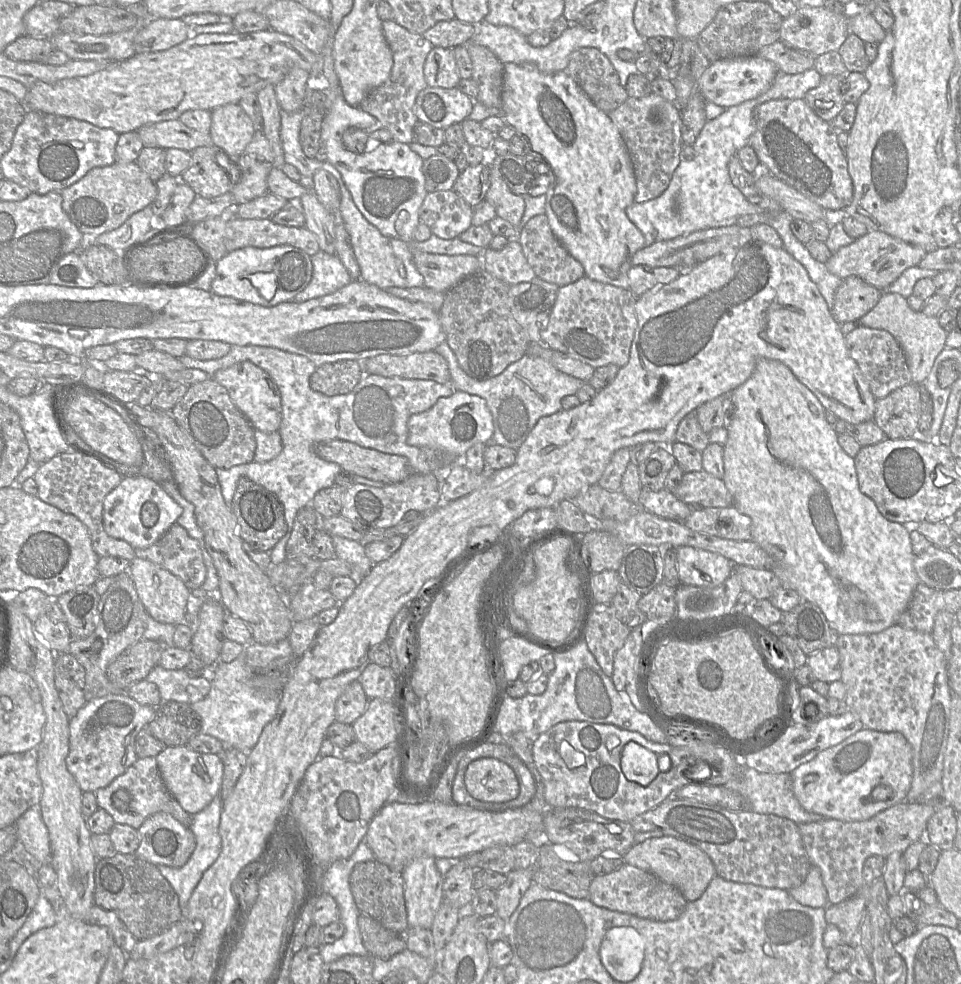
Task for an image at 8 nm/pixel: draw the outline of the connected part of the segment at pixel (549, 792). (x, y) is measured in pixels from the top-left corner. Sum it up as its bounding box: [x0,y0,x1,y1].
[532,721,697,823]

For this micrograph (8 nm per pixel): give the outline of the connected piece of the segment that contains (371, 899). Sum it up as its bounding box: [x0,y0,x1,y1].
[349,860,408,933]

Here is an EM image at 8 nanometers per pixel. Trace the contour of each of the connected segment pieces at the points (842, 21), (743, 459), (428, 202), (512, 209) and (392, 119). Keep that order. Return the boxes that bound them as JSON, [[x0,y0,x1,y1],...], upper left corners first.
[[780,7,848,57],[723,358,920,634],[419,189,473,240],[486,170,524,227],[359,20,434,144]]

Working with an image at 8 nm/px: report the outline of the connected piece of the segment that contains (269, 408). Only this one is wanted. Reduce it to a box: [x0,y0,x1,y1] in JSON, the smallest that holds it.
[213,361,282,433]

